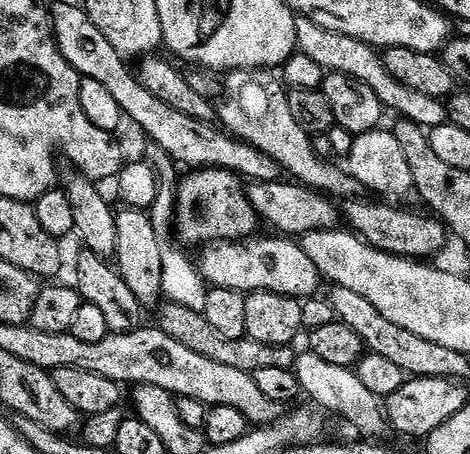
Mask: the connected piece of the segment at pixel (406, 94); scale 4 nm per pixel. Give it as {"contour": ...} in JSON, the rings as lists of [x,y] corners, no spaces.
{"contour":[[[300,16],[296,20],[296,40],[298,51],[311,58],[325,72],[351,76],[367,84],[377,94],[384,109],[401,114],[399,116],[402,119],[427,130],[444,125],[448,121],[448,109],[440,99],[424,96],[421,92],[407,88],[395,80],[386,72],[384,59],[380,53],[365,42],[343,36],[342,33],[331,32],[329,29],[319,27],[310,18]]]}

